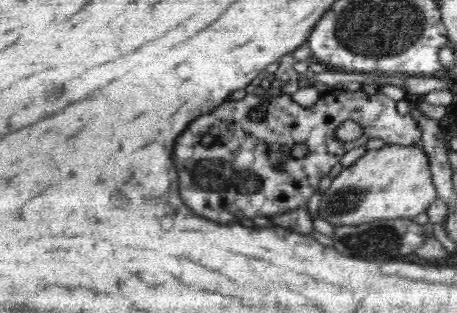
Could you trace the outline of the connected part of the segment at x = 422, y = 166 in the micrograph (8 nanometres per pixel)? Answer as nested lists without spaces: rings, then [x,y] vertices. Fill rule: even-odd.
[[[385,144],[378,150],[366,150],[351,166],[343,168],[340,174],[331,182],[330,187],[323,194],[320,208],[316,210],[314,217],[322,217],[334,225],[358,226],[376,219],[412,219],[422,212],[436,200],[438,193],[432,182],[432,173],[428,155],[420,144],[408,146]]]

